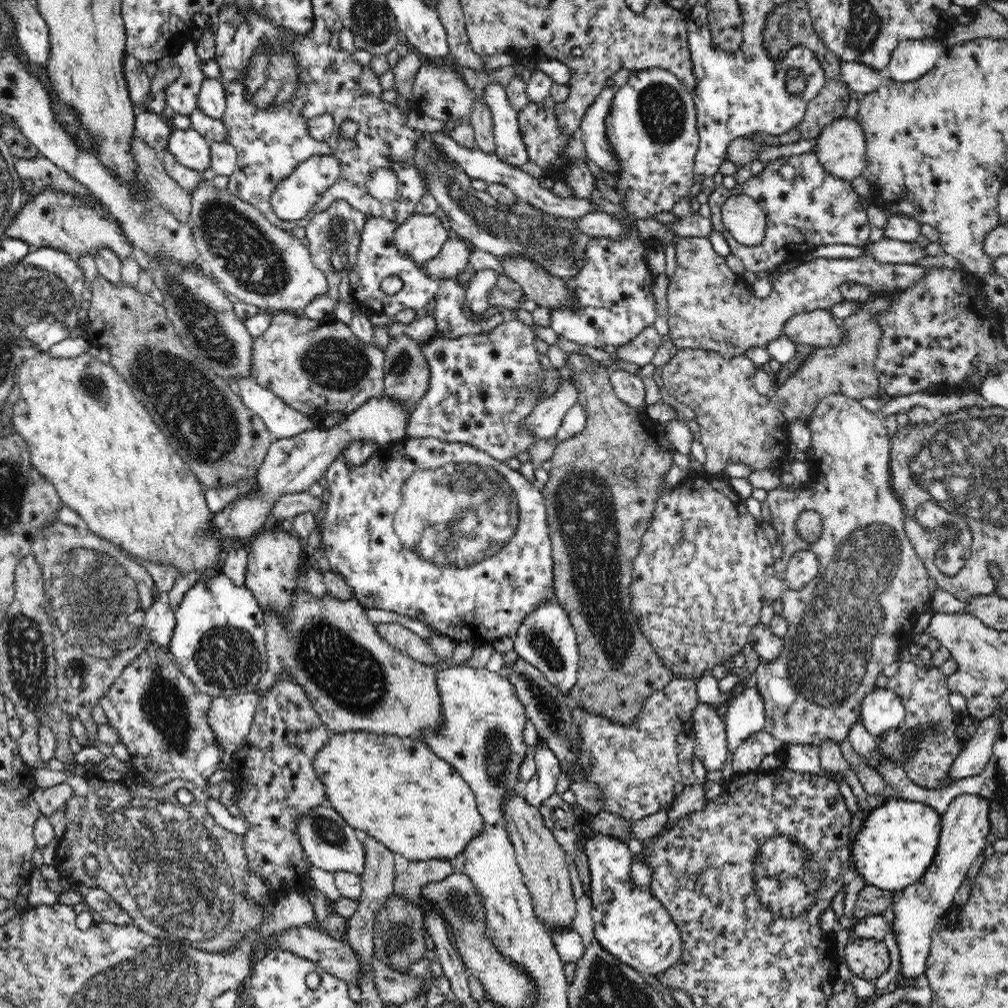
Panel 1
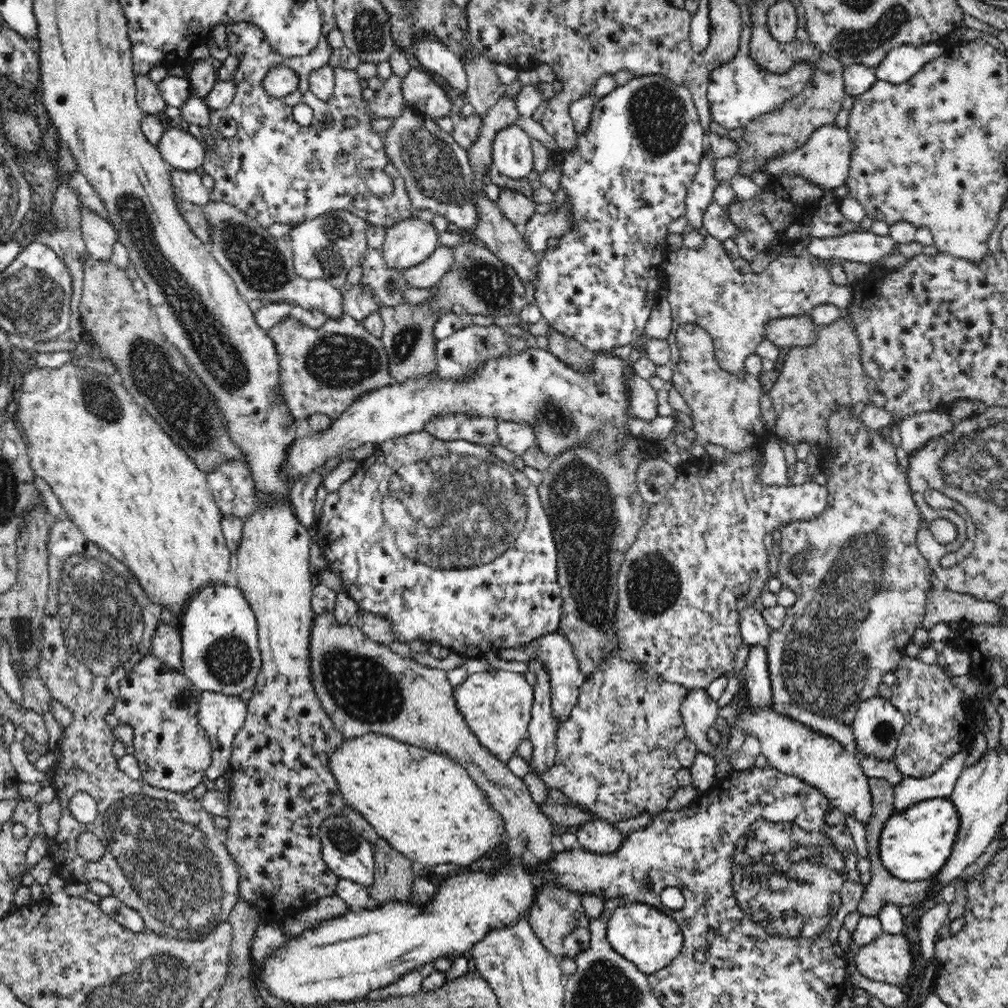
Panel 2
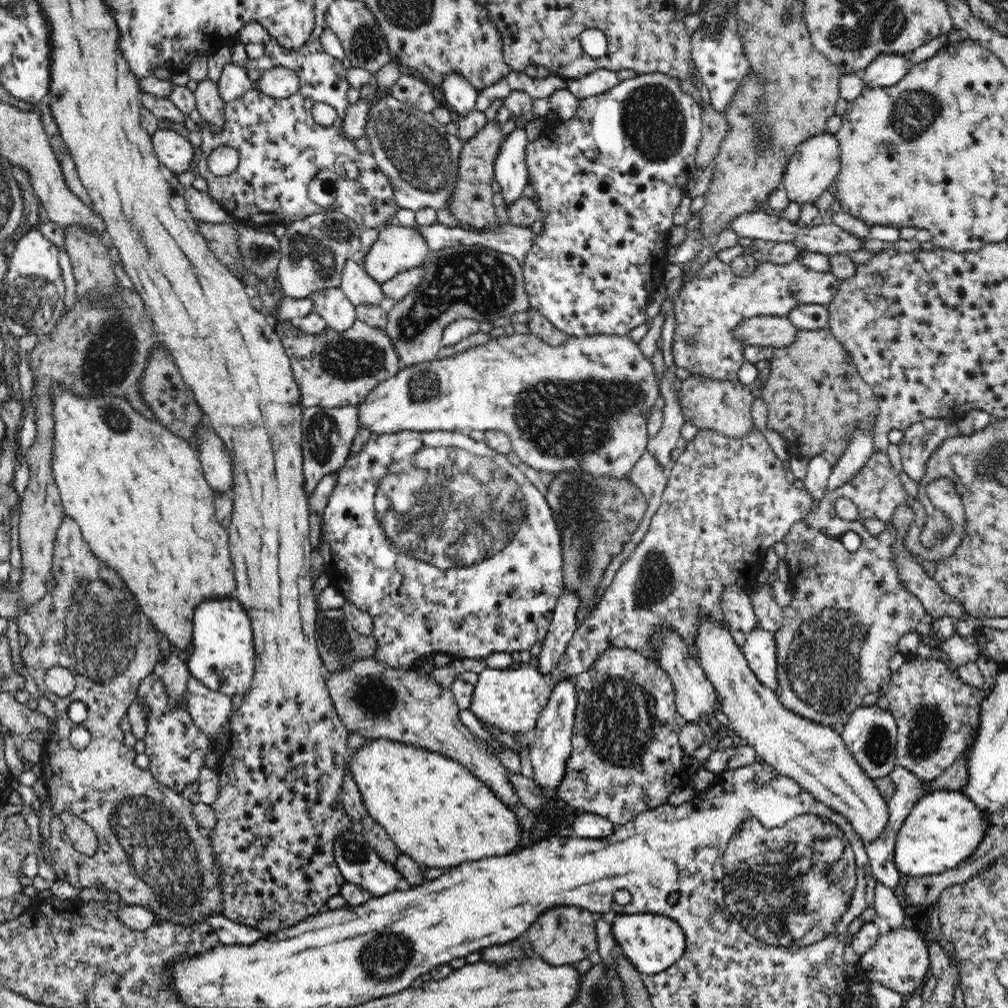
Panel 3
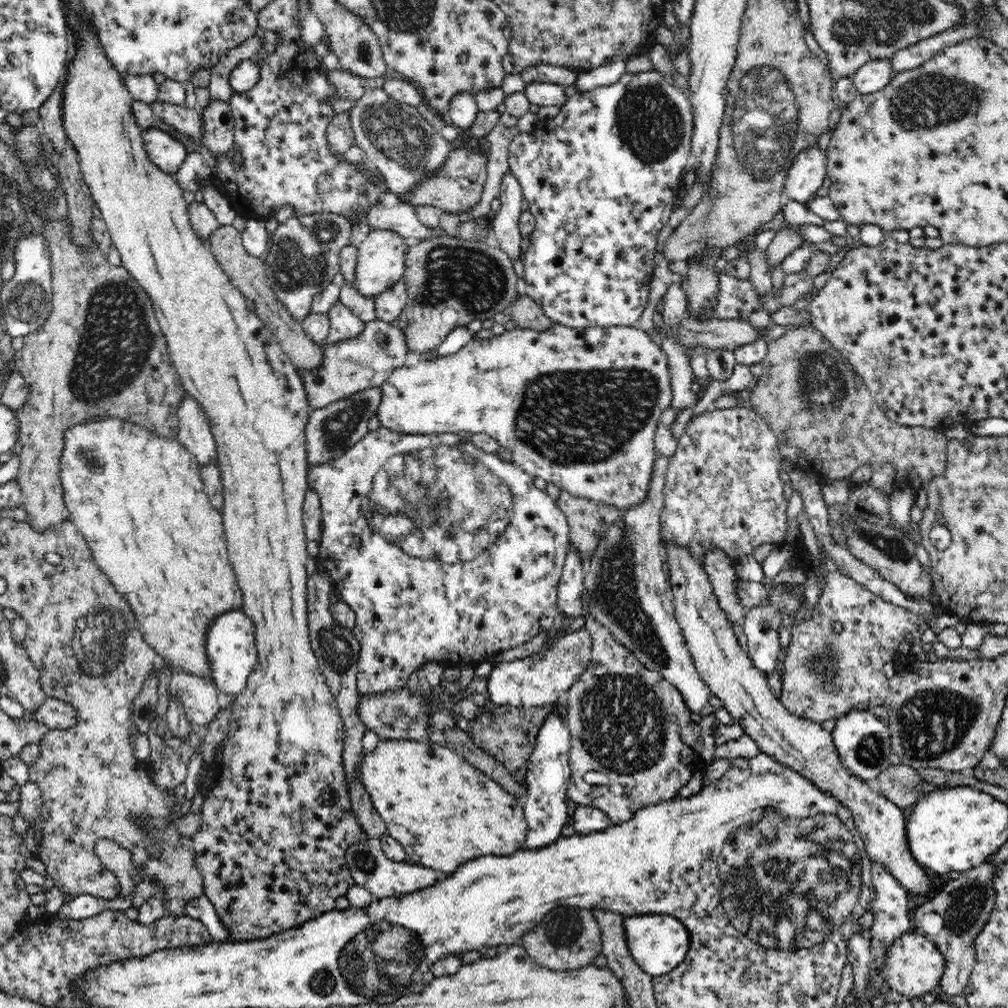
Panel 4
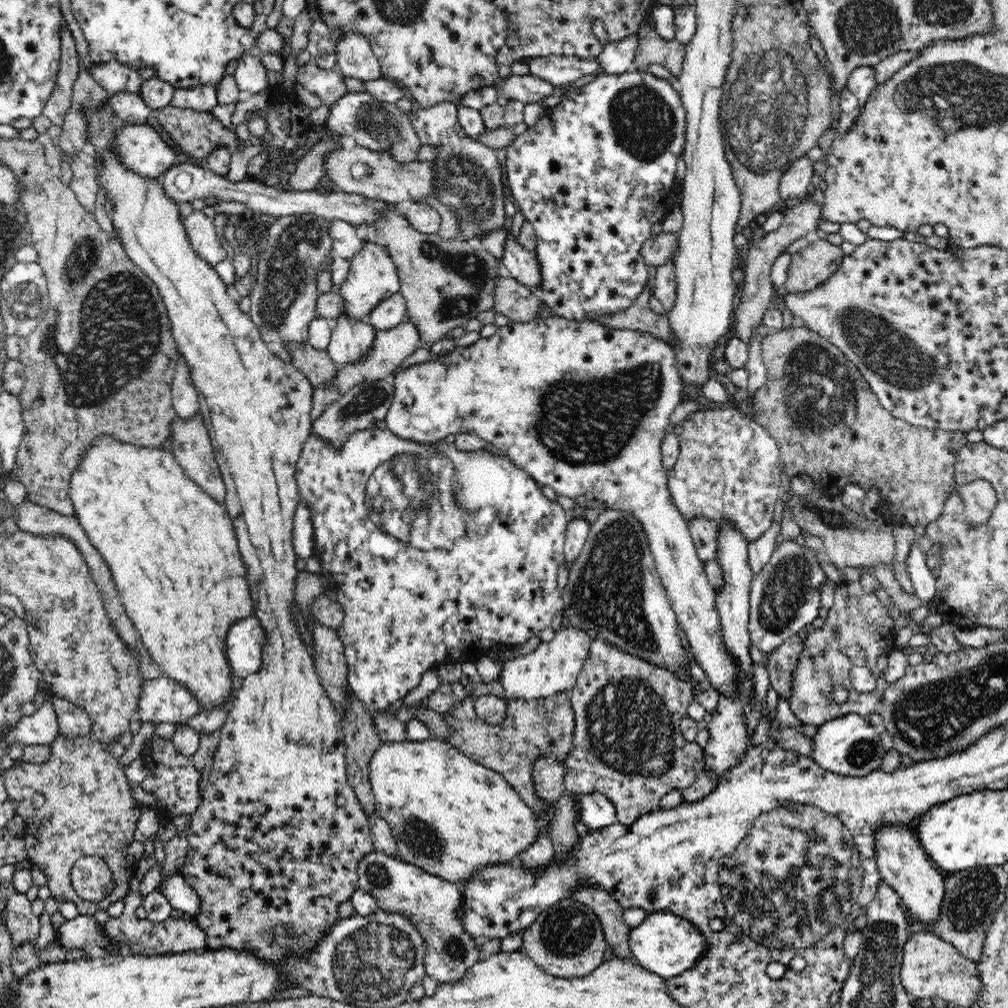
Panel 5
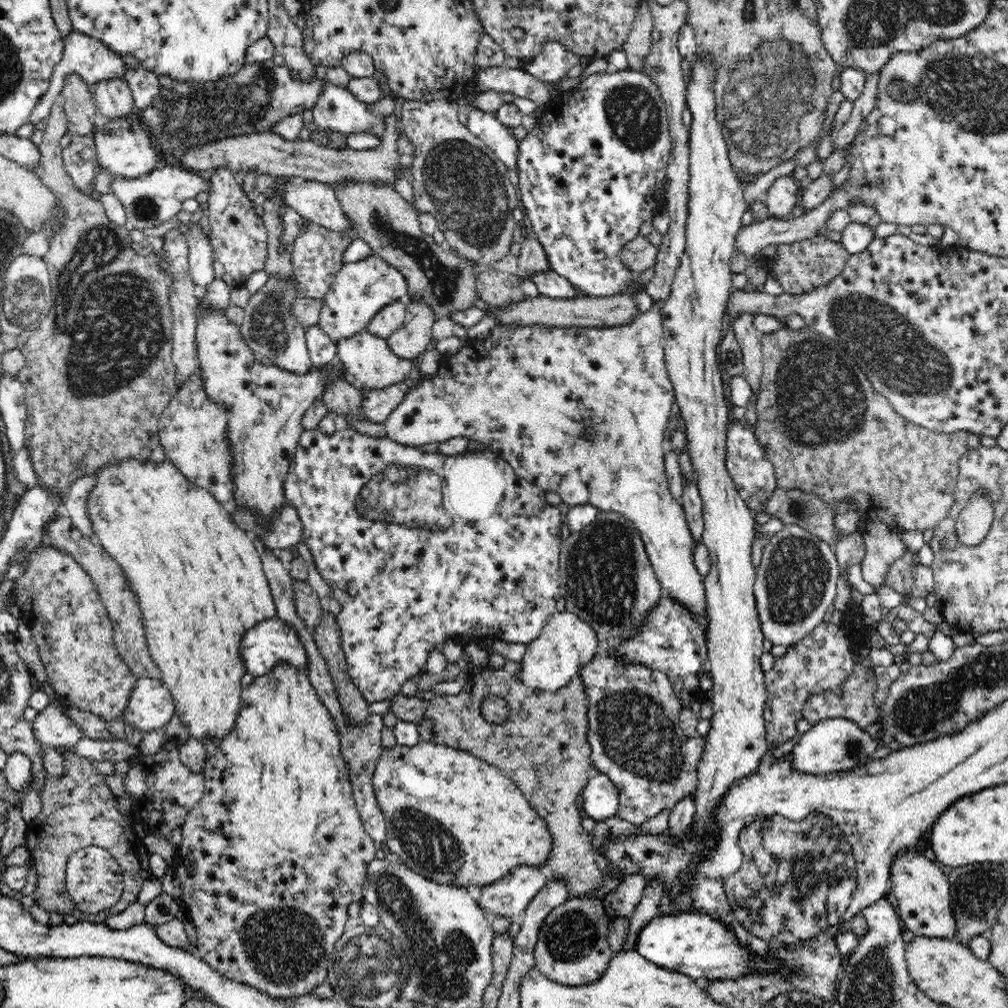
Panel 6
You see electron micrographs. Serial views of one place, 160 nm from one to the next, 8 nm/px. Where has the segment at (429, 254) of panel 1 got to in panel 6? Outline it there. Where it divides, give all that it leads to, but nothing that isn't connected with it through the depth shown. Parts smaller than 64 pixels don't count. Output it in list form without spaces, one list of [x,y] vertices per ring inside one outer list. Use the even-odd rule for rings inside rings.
[[[370,255],[358,262],[348,262],[336,273],[330,290],[322,299],[318,325],[336,343],[362,332],[379,310],[391,302],[405,300],[406,294],[404,275],[382,257]]]

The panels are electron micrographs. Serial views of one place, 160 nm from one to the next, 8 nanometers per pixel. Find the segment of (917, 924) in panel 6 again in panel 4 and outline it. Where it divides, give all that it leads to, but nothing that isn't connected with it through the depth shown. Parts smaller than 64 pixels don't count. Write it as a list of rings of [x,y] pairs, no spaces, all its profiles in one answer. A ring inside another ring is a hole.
[[[553,322],[548,330],[536,330],[516,327],[503,334],[490,338],[472,338],[458,352],[448,356],[440,356],[434,360],[422,359],[412,367],[395,369],[386,382],[383,383],[382,396],[378,405],[376,416],[382,427],[394,432],[407,434],[434,434],[473,432],[486,433],[496,439],[500,446],[510,450],[511,461],[521,466],[524,471],[534,478],[543,478],[547,483],[552,482],[576,497],[586,498],[618,508],[632,508],[638,506],[646,497],[648,485],[652,478],[652,469],[655,463],[655,430],[660,423],[660,416],[666,408],[670,407],[672,400],[672,377],[670,377],[667,358],[658,346],[638,325],[568,328]],[[661,540],[661,544],[663,559],[666,559],[664,568],[670,585],[670,595],[673,599],[673,608],[678,625],[681,627],[695,667],[698,669],[702,680],[708,683],[712,694],[721,699],[723,707],[732,715],[735,723],[744,729],[746,735],[752,737],[752,740],[759,747],[759,752],[763,752],[776,762],[795,770],[800,776],[810,780],[822,792],[829,792],[851,812],[853,822],[857,826],[862,843],[865,845],[865,851],[872,863],[884,865],[894,875],[894,879],[900,881],[900,885],[904,885],[908,893],[920,896],[920,894],[930,892],[932,883],[924,871],[926,868],[918,865],[909,851],[907,815],[905,815],[904,810],[888,800],[882,793],[878,794],[876,790],[872,790],[864,779],[852,775],[848,768],[842,765],[830,732],[824,730],[820,723],[787,712],[779,697],[772,692],[772,688],[768,685],[765,673],[753,665],[746,650],[743,650],[742,646],[738,644],[734,631],[732,631],[733,624],[726,617],[724,611],[720,609],[720,603],[714,595],[714,589],[712,589],[702,561],[694,558],[692,553],[683,546],[665,544],[663,540]]]

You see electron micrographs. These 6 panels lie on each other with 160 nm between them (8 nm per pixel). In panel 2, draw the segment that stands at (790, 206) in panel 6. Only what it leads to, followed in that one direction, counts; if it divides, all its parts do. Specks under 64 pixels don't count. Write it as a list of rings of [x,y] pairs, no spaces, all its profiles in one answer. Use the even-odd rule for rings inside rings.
[[[826,125],[817,129],[807,144],[801,148],[788,152],[776,160],[770,160],[764,164],[764,173],[772,176],[802,176],[809,182],[824,189],[834,189],[842,186],[849,178],[851,154],[853,150],[852,138],[845,128],[837,125]]]

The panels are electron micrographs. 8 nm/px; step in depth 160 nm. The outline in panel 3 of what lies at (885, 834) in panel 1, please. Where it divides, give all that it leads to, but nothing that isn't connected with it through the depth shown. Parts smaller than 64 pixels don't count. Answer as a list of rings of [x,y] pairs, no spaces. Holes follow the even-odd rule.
[[[940,789],[928,792],[916,800],[898,831],[894,847],[894,865],[904,879],[940,874],[956,868],[972,856],[989,828],[989,818],[960,790]]]

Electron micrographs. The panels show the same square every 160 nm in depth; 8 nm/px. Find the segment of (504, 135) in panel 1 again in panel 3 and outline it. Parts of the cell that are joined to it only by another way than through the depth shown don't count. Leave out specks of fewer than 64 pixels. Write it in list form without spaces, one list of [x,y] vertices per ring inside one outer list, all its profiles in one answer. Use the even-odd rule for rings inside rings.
[[[528,129],[512,130],[503,140],[495,160],[495,181],[501,188],[505,210],[517,198],[522,197],[522,190],[529,184],[526,165],[526,148],[530,142]]]

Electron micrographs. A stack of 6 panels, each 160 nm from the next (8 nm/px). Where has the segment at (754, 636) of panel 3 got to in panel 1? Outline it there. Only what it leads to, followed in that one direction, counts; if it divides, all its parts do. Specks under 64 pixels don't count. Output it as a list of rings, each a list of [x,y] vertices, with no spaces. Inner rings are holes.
[[[750,681],[742,694],[733,698],[727,706],[727,751],[722,768],[722,785],[736,774],[732,768],[732,756],[738,746],[752,734],[763,731],[765,721],[766,709],[763,698],[756,688],[755,681]]]

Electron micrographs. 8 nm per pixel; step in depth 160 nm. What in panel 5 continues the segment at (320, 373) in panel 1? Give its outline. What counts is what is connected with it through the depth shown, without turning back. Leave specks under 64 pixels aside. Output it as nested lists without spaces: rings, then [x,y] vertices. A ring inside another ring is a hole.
[[[408,318],[387,331],[377,330],[372,346],[360,360],[338,367],[335,376],[336,384],[332,388],[321,388],[321,386],[314,388],[313,403],[310,410],[312,421],[318,418],[328,405],[336,402],[350,388],[365,381],[391,380],[395,369],[408,358],[408,355],[418,350],[421,346],[420,333]]]

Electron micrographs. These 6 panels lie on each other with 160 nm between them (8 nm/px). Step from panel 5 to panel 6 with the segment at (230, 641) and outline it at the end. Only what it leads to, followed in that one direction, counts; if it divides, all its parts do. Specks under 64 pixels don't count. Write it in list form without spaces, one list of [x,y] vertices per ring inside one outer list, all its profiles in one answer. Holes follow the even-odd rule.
[[[267,619],[256,626],[249,628],[241,638],[240,655],[246,667],[247,673],[254,677],[264,676],[268,674],[276,665],[288,663],[294,665],[298,669],[306,672],[307,661],[304,645],[300,643],[300,639],[296,631],[290,625],[284,623],[281,619]]]

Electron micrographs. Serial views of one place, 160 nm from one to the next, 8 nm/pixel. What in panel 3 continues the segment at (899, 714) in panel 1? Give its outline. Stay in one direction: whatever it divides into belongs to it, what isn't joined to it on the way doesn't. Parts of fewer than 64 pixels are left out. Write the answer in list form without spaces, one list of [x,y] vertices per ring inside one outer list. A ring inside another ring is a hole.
[[[862,705],[855,710],[848,723],[838,732],[864,772],[871,779],[877,779],[888,775],[898,764],[896,754],[898,730],[899,724],[889,709],[882,709],[878,705]]]

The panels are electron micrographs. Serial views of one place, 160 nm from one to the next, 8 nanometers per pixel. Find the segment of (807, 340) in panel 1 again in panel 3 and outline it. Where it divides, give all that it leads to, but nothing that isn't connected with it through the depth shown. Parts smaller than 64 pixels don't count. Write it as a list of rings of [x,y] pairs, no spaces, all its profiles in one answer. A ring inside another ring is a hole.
[[[772,315],[754,316],[740,322],[732,330],[732,337],[752,346],[790,346],[796,338],[797,328],[788,317]]]

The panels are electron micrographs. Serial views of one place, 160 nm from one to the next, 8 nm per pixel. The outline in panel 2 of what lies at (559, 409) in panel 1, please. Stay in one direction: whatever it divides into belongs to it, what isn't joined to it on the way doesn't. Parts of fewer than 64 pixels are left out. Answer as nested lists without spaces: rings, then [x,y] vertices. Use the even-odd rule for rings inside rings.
[[[500,420],[496,426],[496,433],[500,444],[516,455],[522,455],[527,448],[536,446],[536,433],[530,423]]]

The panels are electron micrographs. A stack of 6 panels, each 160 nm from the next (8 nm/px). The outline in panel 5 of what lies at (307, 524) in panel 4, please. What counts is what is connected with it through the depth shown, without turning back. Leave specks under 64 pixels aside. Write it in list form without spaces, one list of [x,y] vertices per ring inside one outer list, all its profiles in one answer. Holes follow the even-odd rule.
[[[300,503],[296,508],[296,512],[294,512],[292,545],[294,545],[296,556],[300,558],[308,559],[310,556],[315,556],[312,515],[310,515],[310,509],[304,503]]]

